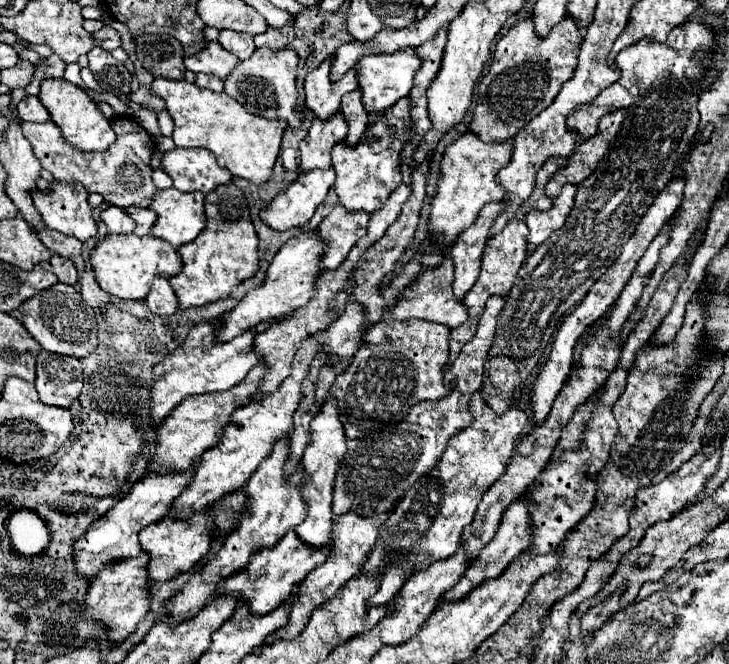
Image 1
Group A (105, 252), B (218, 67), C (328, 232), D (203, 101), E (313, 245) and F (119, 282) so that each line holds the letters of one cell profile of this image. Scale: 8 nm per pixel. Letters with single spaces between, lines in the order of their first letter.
A F
B
C
D
E

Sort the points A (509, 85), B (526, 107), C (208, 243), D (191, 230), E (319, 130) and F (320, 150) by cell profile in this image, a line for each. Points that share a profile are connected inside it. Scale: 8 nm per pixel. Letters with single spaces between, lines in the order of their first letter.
A B
C
D
E F

